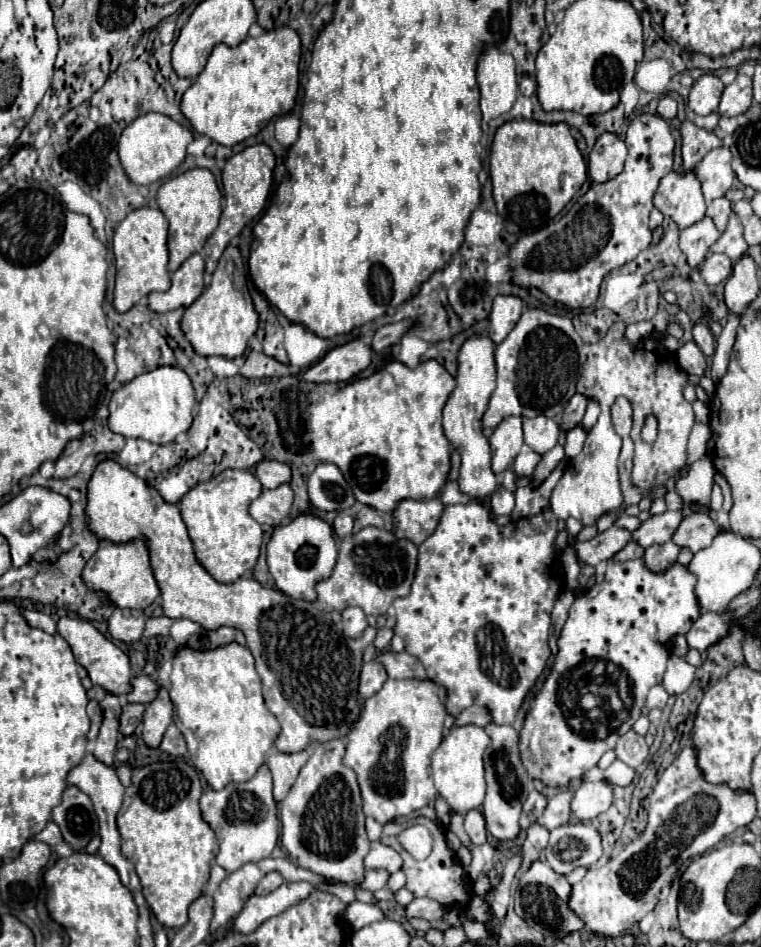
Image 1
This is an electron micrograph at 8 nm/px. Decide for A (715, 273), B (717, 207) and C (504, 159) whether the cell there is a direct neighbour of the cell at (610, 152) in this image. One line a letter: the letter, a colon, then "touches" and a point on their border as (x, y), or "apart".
A: apart
B: apart
C: touches (586, 166)

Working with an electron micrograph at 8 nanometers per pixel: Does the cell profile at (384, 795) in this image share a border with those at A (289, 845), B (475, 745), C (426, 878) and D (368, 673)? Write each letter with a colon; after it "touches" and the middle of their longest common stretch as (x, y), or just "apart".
A: touches (356, 777)
B: touches (430, 767)
C: touches (393, 819)
D: touches (376, 691)

